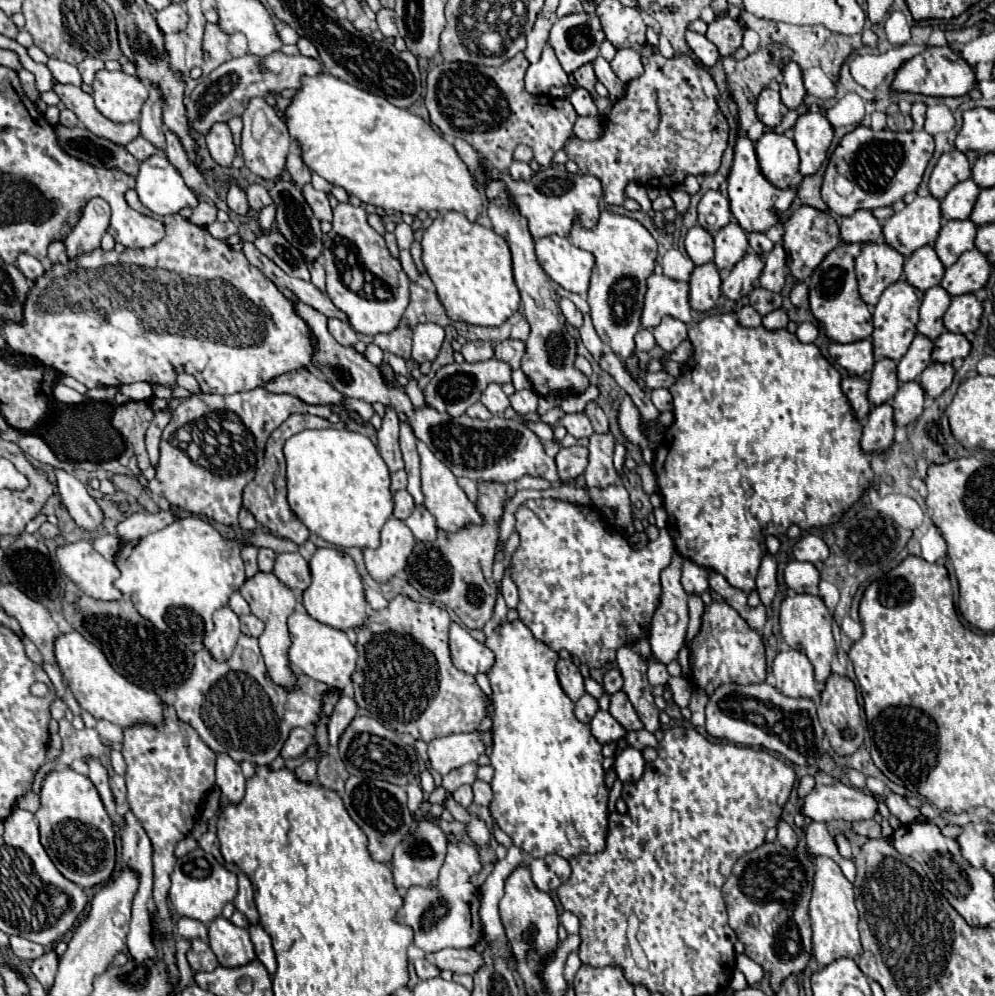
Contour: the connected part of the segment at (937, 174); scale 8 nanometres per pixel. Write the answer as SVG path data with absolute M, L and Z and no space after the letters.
M950 151L938 159L938 163L930 175L928 189L938 201L942 201L954 185L958 185L966 179L970 179L968 159L958 151Z

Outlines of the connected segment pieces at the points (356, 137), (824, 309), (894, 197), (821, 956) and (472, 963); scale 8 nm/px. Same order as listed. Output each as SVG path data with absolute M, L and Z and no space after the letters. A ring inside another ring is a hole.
M320 73L314 77L300 77L300 89L284 109L284 123L292 141L300 147L304 165L322 175L330 185L346 189L346 193L358 197L362 203L392 209L398 213L416 215L420 211L458 211L470 221L476 221L482 211L484 197L474 189L474 181L466 165L462 165L454 147L436 133L422 117L412 115L406 109L398 109L384 97L366 93L338 77Z
M838 245L830 251L810 277L810 311L824 325L824 333L834 343L856 343L872 335L872 315L858 295L858 283L852 259L860 253L860 245Z
M860 125L852 133L844 135L844 139L834 149L832 159L824 173L822 199L828 205L828 209L840 217L854 213L856 209L872 211L876 207L894 205L896 201L904 199L906 193L914 193L918 189L932 153L934 153L934 139L924 129L896 133L890 129L872 131ZM838 157L844 157L848 161L848 171L844 173L844 177L848 177L854 183L854 193L850 197L840 197L832 187L834 179L838 177L836 163L834 163Z
M818 857L816 859L816 875L814 875L814 889L810 899L810 923L812 923L812 945L814 945L814 957L820 967L826 967L828 963L850 957L858 959L862 953L860 937L858 937L858 911L854 905L854 887L840 871L838 863L830 857Z
M442 949L426 957L440 969L448 969L458 975L474 975L484 965L482 955L474 949Z

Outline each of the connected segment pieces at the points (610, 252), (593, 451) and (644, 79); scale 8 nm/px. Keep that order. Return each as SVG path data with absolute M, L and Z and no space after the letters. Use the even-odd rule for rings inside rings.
M600 211L600 219L592 229L582 227L576 219L570 231L570 239L576 247L590 251L596 257L592 269L592 281L588 289L588 303L592 309L590 315L596 333L600 335L602 343L608 345L620 357L624 369L632 375L632 379L646 375L636 357L634 335L640 329L638 321L642 315L646 279L654 271L658 243L642 223L612 211Z
M592 433L588 445L588 467L584 471L584 479L588 487L606 487L618 481L618 473L612 463L614 455L614 435L608 433Z
M650 45L642 49L642 65L644 73L630 81L626 95L614 103L602 135L594 141L572 137L564 147L568 159L574 159L584 175L600 179L604 201L610 205L624 203L624 189L630 181L644 187L676 187L686 175L716 173L728 145L728 123L718 109L718 89L706 69L688 55L664 59ZM658 99L674 99L676 117L672 121L662 117Z

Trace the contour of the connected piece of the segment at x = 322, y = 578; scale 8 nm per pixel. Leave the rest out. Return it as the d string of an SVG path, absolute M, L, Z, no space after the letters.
M318 549L312 559L310 559L310 573L312 573L312 583L310 587L302 593L302 601L306 611L320 623L340 629L340 631L348 631L348 629L356 629L362 627L368 613L368 601L364 595L364 585L362 579L356 571L356 565L352 561L350 555L346 555L340 549Z

